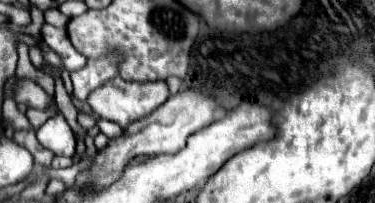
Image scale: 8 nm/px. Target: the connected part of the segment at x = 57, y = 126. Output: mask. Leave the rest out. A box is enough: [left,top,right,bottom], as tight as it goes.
[36,114,75,156]

